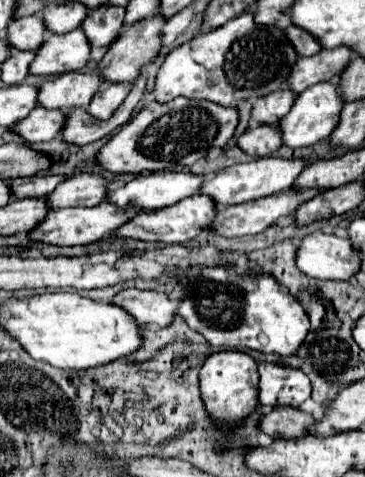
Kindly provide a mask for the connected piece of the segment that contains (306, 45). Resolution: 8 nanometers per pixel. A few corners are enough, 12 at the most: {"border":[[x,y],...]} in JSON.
{"border":[[286,28],[286,36],[300,56],[320,52],[318,40],[302,28]]}

